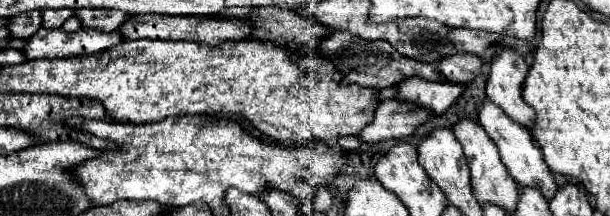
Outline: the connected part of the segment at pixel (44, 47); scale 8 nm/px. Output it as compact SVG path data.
M40 29L26 41L22 53L26 59L42 59L42 57L74 57L74 55L90 55L102 49L110 49L120 43L120 33L104 33L96 29L78 29L74 33L66 33L64 29Z

